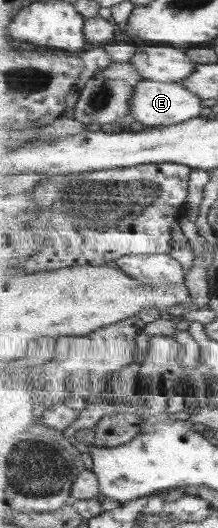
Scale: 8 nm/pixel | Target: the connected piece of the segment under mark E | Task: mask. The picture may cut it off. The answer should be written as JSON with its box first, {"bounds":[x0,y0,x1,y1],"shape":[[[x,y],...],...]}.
{"bounds":[130,80,202,127],"shape":[[[143,80],[135,88],[130,99],[130,115],[144,127],[177,125],[201,115],[202,98],[191,93],[182,83],[161,83],[158,81]]]}

